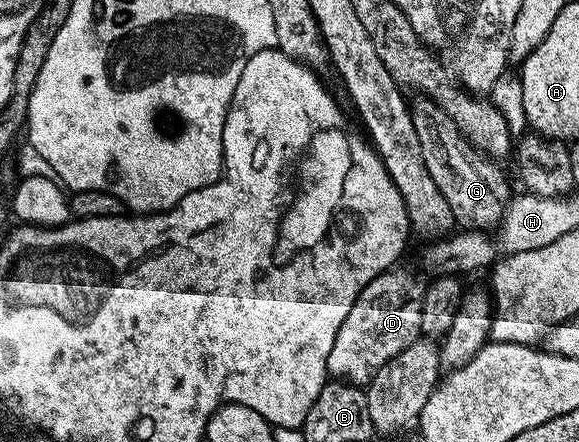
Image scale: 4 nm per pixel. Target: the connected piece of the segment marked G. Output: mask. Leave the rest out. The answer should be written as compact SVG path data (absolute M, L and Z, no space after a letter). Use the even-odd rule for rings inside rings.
M419 97L416 103L410 104L411 120L417 129L417 137L421 137L421 149L425 153L425 165L429 168L429 174L433 176L433 182L437 189L441 189L441 197L449 201L449 209L453 213L456 224L463 229L490 229L500 222L507 207L507 202L513 195L513 190L496 160L486 156L477 150L471 142L457 129L455 122L449 118L432 99Z

